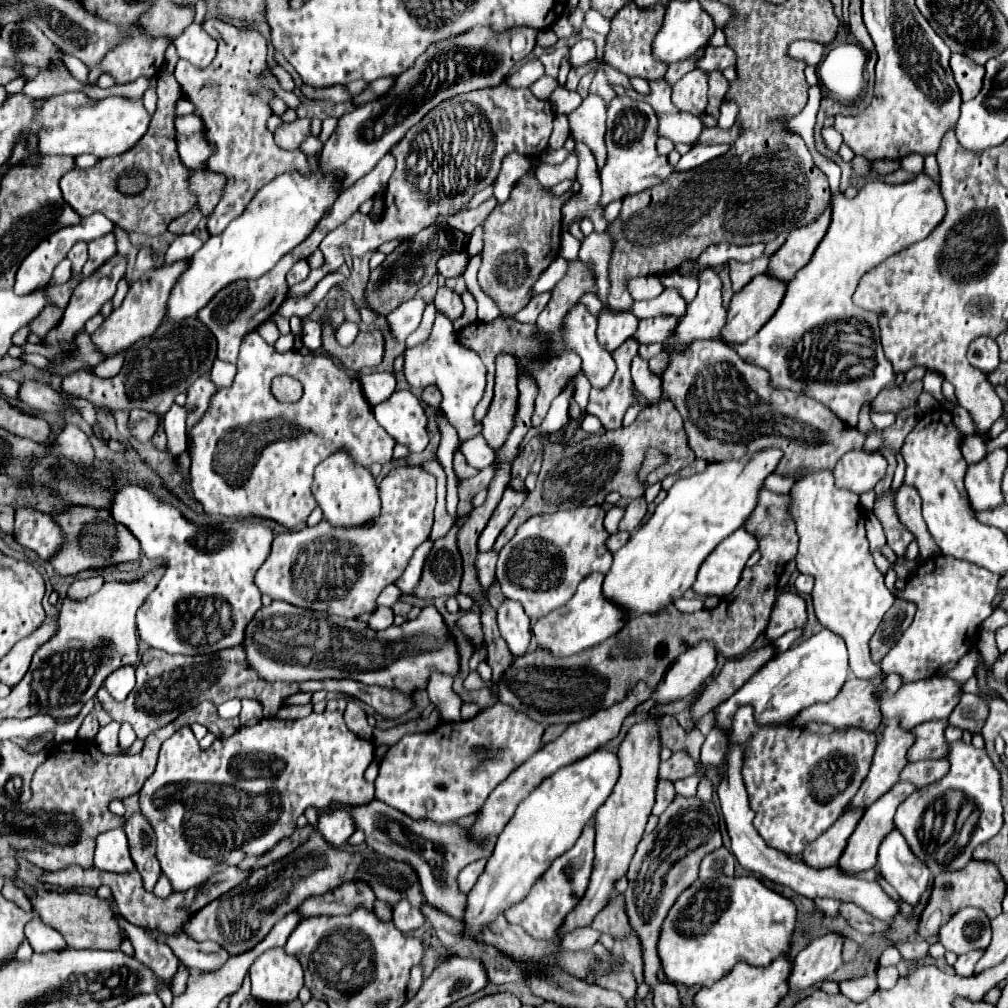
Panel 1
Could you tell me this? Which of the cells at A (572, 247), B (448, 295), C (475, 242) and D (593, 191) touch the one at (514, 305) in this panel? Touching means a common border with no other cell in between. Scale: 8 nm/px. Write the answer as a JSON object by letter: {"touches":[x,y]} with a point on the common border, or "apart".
{"A":{"touches":[560,241]},"B":"apart","C":{"touches":[483,238]},"D":{"touches":[562,214]}}

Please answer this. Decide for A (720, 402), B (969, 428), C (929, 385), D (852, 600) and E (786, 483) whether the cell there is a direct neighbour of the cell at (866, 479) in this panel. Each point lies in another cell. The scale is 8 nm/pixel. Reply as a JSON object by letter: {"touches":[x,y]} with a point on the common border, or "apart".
{"A":{"touches":[845,454]},"B":"apart","C":"apart","D":{"touches":[842,488]},"E":"apart"}

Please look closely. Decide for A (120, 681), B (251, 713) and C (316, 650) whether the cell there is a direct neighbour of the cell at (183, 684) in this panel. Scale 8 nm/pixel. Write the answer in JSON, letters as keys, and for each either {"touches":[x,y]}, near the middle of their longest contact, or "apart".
{"A":{"touches":[128,694]},"B":{"touches":[257,700]},"C":{"touches":[259,675]}}

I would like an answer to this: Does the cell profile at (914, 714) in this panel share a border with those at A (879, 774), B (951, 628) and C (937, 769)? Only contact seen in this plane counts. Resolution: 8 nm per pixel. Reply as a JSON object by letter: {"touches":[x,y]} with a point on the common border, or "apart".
{"A":{"touches":[898,723]},"B":{"touches":[918,678]},"C":"apart"}

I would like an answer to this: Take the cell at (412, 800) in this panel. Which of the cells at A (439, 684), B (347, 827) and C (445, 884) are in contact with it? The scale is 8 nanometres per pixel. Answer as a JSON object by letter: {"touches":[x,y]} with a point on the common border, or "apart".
{"A":{"touches":[452,722]},"B":"apart","C":{"touches":[411,815]}}

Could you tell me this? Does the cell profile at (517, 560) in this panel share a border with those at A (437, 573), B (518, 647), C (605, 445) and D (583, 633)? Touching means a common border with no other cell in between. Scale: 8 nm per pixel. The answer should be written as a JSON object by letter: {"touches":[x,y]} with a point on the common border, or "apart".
{"A":"apart","B":{"touches":[521,604]},"C":{"touches":[546,513]},"D":{"touches":[573,595]}}

